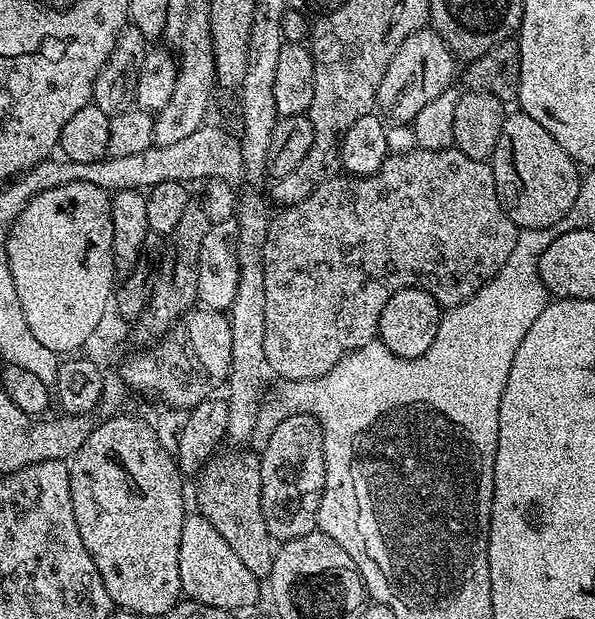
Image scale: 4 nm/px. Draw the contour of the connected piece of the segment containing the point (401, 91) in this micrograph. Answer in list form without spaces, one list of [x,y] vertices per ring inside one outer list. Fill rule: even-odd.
[[[425,27],[406,35],[406,39],[402,39],[402,47],[394,51],[394,59],[390,59],[386,75],[382,75],[382,83],[376,92],[376,109],[389,122],[411,123],[418,111],[426,107],[426,103],[431,103],[437,95],[442,95],[442,91],[453,88],[455,81],[452,80],[458,77],[456,65],[458,66],[457,58],[452,56],[448,44],[435,29]]]

